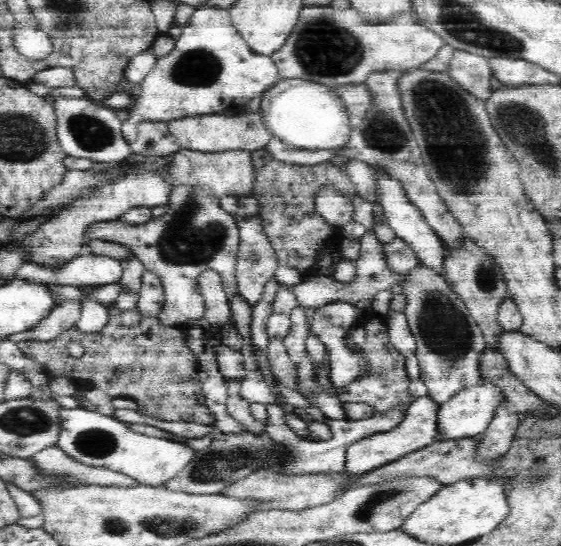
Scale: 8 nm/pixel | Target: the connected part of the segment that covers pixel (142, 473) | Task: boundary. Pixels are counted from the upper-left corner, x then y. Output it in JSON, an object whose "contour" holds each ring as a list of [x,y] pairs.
{"contour":[[[91,409],[63,410],[64,425],[58,448],[71,460],[87,465],[93,469],[107,469],[145,486],[166,486],[179,476],[179,472],[193,460],[194,453],[183,444],[145,436],[133,432],[126,424],[115,419],[93,412]]]}

